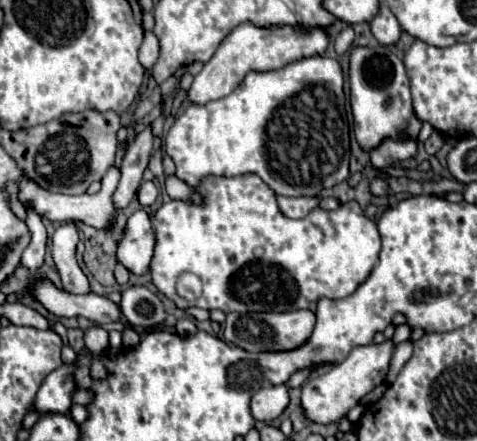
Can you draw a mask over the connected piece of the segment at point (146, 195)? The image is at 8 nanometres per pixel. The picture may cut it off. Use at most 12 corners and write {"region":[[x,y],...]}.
{"region":[[153,181],[138,190],[141,205],[152,205],[160,191]]}

